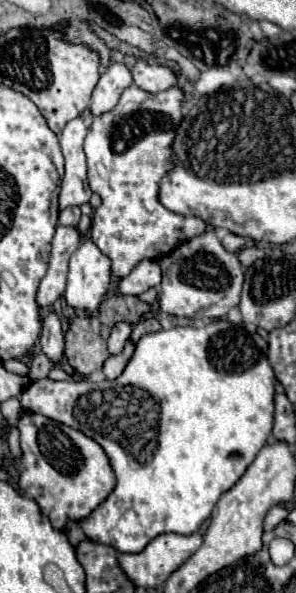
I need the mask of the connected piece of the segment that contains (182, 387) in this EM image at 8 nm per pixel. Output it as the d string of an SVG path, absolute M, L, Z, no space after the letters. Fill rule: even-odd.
M217 319L217 321L207 323L203 327L173 327L169 331L157 331L157 333L143 335L135 347L131 361L127 363L125 371L119 375L119 379L97 381L97 383L87 381L87 379L81 379L81 381L51 381L51 379L31 381L31 385L21 393L21 405L25 411L41 413L53 421L59 421L63 425L79 429L81 433L85 433L87 437L97 441L111 459L111 467L117 475L117 485L115 485L113 493L91 513L91 517L81 521L81 527L91 541L115 547L115 551L119 551L119 553L139 553L157 535L163 535L163 533L191 535L211 517L211 511L215 509L215 503L219 501L223 491L229 491L241 479L241 475L247 471L247 467L253 463L253 459L257 457L261 447L271 437L273 397L275 397L277 379L275 379L273 367L269 365L267 349L269 349L269 343L265 337L261 337L257 333L257 327L253 327L253 325L231 325L227 319Z

